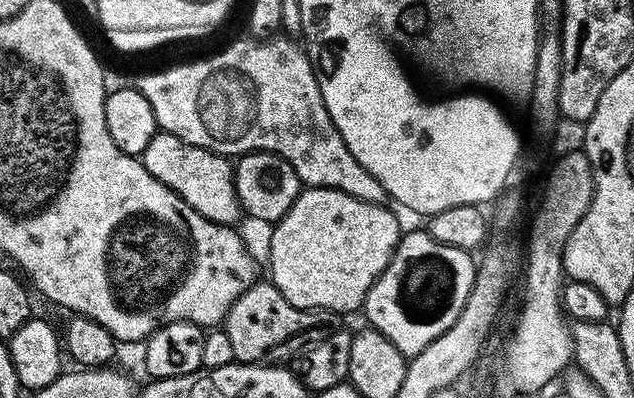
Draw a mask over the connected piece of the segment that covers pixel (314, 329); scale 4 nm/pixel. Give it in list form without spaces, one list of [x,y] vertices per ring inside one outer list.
[[[256,280],[248,290],[241,292],[241,296],[237,296],[227,317],[223,319],[221,328],[229,336],[235,361],[287,364],[299,349],[302,351],[308,344],[317,343],[331,333],[333,323],[327,318],[330,317],[326,313],[302,310],[289,304],[289,300],[281,296],[274,282]]]

